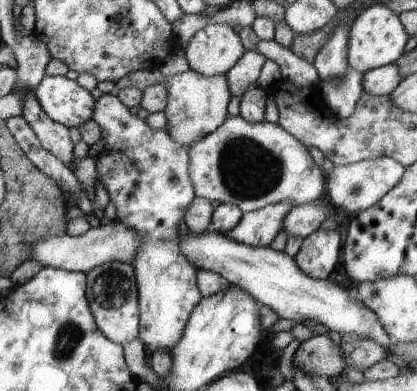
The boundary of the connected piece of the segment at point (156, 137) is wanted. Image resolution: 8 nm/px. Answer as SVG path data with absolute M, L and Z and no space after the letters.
M112 92L103 94L96 101L92 119L98 123L102 131L104 151L94 159L100 183L108 191L109 201L114 203L116 212L113 219L124 223L128 229L140 235L140 249L136 251L134 263L131 263L135 268L140 289L140 341L148 347L149 352L156 349L171 350L180 343L180 337L184 335L192 310L203 298L198 286L198 269L178 251L178 225L196 197L190 176L191 157L188 148L172 139L166 129L150 127L145 119L134 115L127 104Z

